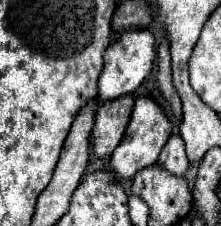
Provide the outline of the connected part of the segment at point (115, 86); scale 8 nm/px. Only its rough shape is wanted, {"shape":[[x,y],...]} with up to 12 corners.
{"shape":[[128,31],[104,51],[100,101],[136,91],[154,63],[150,31]]}

